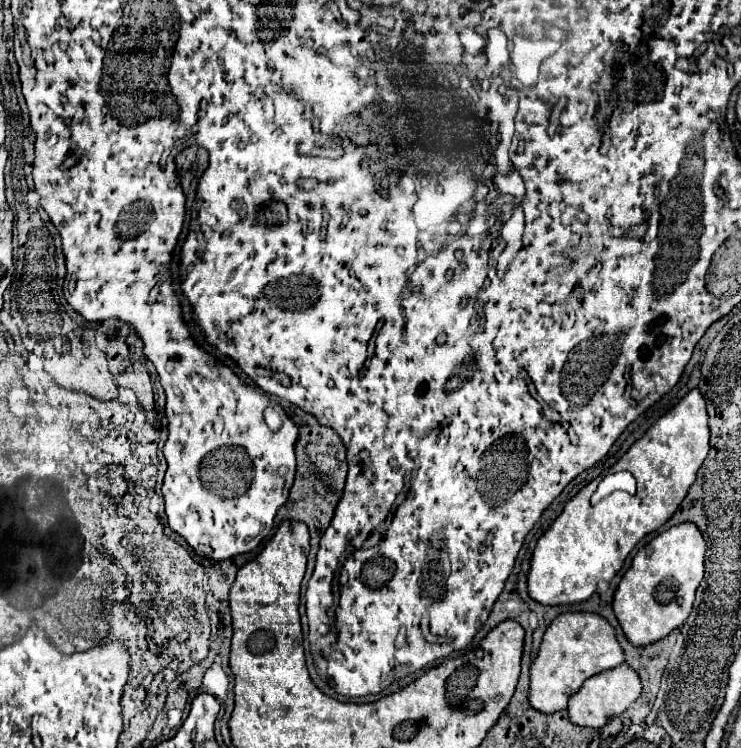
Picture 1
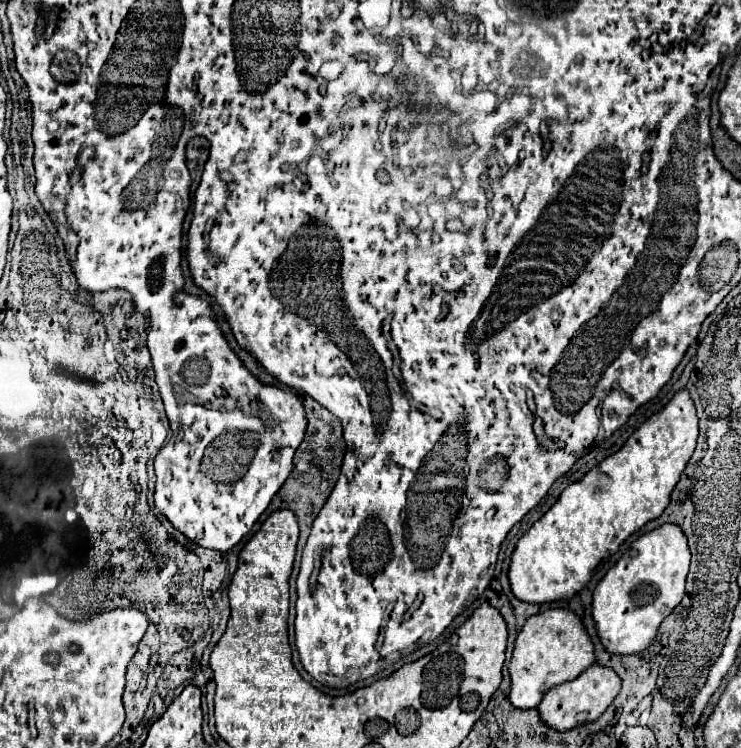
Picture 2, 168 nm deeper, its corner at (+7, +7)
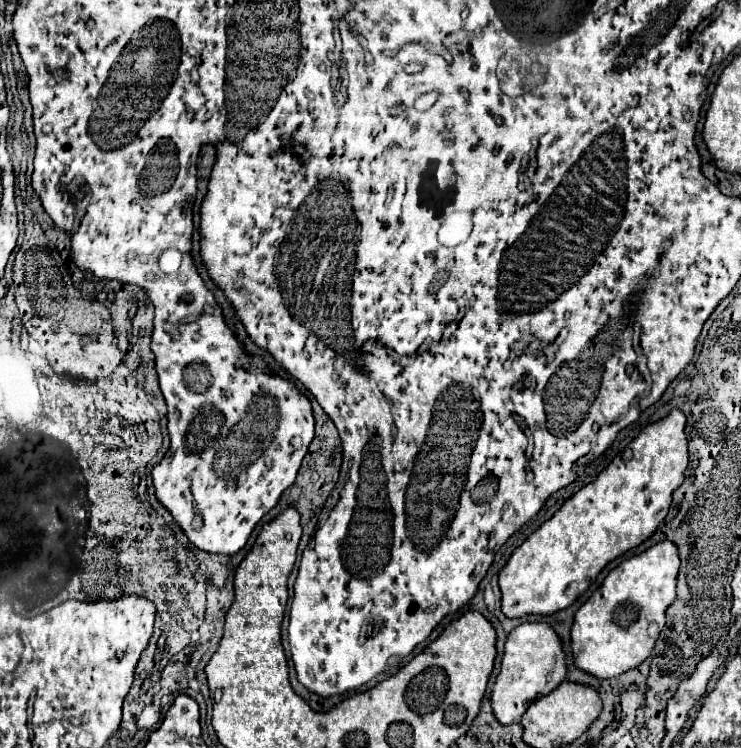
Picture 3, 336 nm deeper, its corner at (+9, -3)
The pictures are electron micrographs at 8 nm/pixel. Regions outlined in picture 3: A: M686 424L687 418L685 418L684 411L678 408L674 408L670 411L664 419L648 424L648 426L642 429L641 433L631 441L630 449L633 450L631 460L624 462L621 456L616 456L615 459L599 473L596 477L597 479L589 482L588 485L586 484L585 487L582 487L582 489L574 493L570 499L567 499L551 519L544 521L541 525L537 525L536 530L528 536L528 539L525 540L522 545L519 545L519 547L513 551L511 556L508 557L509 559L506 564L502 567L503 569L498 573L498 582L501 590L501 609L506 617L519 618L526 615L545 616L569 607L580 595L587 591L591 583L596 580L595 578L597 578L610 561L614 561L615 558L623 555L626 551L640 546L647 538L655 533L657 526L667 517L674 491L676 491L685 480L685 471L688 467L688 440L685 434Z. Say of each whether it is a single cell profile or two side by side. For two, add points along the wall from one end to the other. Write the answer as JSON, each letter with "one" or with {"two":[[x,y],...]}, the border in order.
{"A":"one"}

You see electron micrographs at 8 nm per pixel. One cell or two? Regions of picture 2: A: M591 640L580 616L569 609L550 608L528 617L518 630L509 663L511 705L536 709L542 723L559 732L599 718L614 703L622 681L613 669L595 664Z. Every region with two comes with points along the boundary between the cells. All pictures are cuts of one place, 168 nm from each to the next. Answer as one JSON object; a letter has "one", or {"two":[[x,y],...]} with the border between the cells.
{"A":{"two":[[594,664],[588,666],[571,680],[552,686],[541,697],[536,708]]}}

